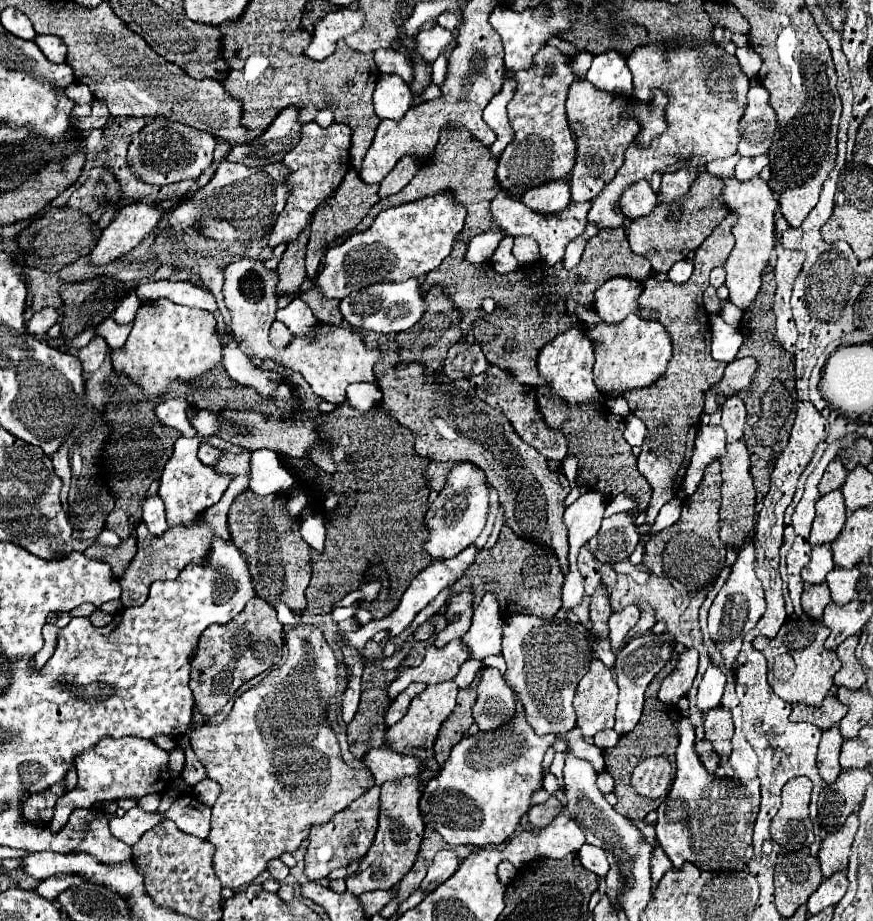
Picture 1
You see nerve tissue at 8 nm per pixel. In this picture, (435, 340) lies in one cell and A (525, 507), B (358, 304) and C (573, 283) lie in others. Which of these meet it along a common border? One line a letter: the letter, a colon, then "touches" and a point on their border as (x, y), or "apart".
A: touches (412, 362)
B: touches (421, 317)
C: touches (453, 302)

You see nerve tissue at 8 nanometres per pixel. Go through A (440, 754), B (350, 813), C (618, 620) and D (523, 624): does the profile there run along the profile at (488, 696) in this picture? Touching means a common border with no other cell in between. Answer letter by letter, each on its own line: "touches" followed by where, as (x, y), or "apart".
A: touches (475, 700)
B: apart
C: apart
D: touches (509, 686)

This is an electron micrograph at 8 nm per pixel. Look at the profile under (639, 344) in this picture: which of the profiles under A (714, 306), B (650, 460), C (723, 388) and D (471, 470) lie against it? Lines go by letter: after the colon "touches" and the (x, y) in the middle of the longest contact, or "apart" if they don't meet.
A: apart
B: touches (658, 378)
C: apart
D: apart

